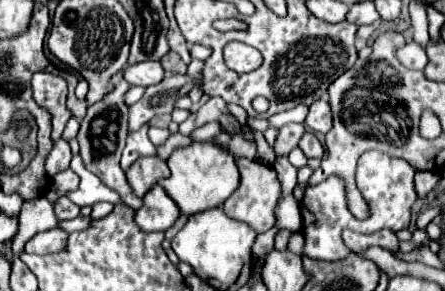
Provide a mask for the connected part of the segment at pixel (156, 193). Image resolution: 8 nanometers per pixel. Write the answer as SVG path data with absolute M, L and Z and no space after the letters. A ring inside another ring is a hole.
M157 184L143 198L143 206L135 212L135 222L143 232L165 232L179 218L179 206Z

